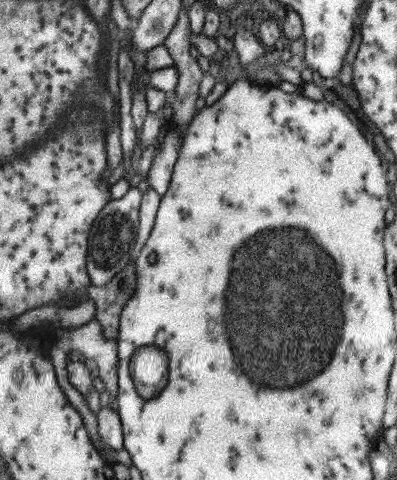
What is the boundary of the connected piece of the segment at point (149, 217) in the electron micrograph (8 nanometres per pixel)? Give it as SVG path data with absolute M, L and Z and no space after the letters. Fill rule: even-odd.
M149 188L146 193L143 194L139 212L138 234L134 248L128 258L127 265L135 263L143 246L146 243L146 239L149 239L153 224L155 222L156 214L158 214L157 210L159 208L160 201L161 196L151 188Z

